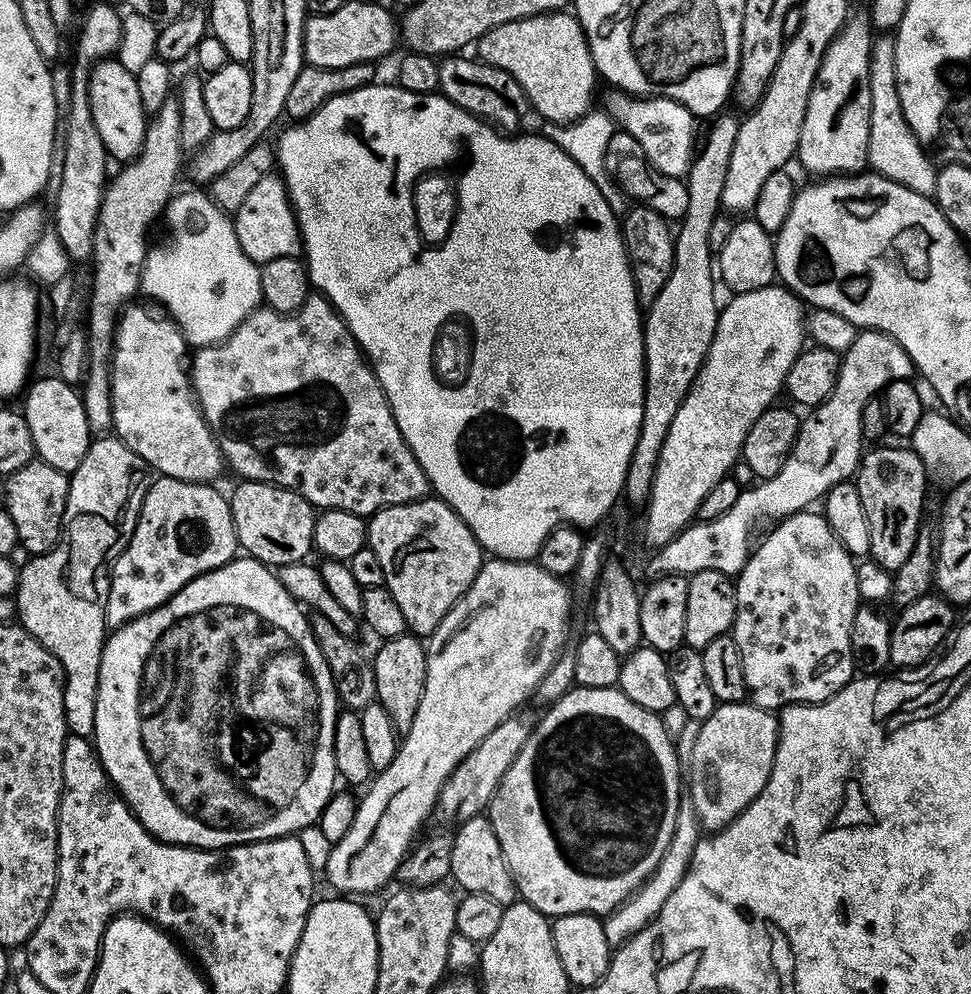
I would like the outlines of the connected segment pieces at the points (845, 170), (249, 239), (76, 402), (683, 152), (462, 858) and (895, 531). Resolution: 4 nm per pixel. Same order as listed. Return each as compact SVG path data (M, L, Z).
M853 14L849 16L848 21L842 26L842 30L830 42L826 54L822 58L822 66L818 66L818 74L814 78L814 86L810 90L810 98L806 102L806 118L802 118L802 134L798 138L796 147L796 156L800 164L808 172L813 172L813 177L827 178L837 174L855 174L869 163L868 161L868 139L871 134L871 92L870 92L870 66L872 56L872 43L874 41L874 29L867 15L859 16Z
M279 175L263 176L250 194L238 206L234 214L238 246L258 266L270 262L270 258L283 256L299 257L302 252L300 228L296 225L296 212L292 208L292 199L288 196L288 187Z
M59 374L34 380L27 385L23 393L22 411L26 418L26 426L30 426L30 438L34 438L36 456L42 462L54 466L54 470L70 474L78 470L78 466L82 466L82 458L86 458L86 450L94 439L94 433L86 422L82 398L79 391L64 381Z
M619 90L609 91L608 105L606 111L613 121L623 131L629 132L633 138L642 146L646 158L655 166L663 176L687 177L689 168L692 165L694 153L698 148L698 138L696 142L697 117L692 115L691 110L682 106L677 100L671 100L669 96L634 96Z
M487 815L472 816L459 827L460 829L455 829L452 838L454 850L450 854L451 879L457 880L464 887L465 893L486 894L486 898L494 898L494 902L505 906L517 903L516 883L502 854L498 834L494 834L494 826Z
M911 447L876 448L863 453L854 483L870 526L871 559L893 574L914 550L924 520L924 491L930 485L930 476Z

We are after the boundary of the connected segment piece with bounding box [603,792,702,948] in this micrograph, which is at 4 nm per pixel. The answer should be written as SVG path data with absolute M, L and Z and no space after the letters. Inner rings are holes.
M686 792L679 795L679 818L675 824L674 836L671 838L670 846L666 848L666 853L658 865L653 869L654 874L645 879L643 887L633 893L619 908L611 913L604 920L604 931L606 940L612 947L617 948L629 939L634 933L640 931L656 918L665 905L666 899L678 888L678 884L688 872L689 862L692 861L693 850L696 849L697 842L701 837L702 829L697 822L697 815L694 814L693 800Z

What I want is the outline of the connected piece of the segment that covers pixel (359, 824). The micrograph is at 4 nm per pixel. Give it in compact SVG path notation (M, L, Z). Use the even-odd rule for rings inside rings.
M488 558L481 563L474 582L456 605L438 622L426 640L426 682L418 702L418 714L408 732L403 733L400 749L386 770L375 773L359 797L350 830L330 850L330 862L323 875L340 894L376 892L395 877L398 866L417 839L416 831L433 813L440 788L446 778L460 765L462 758L501 724L528 695L540 687L542 678L565 651L568 627L572 624L572 592L559 576L550 574L539 562L532 560L501 560Z

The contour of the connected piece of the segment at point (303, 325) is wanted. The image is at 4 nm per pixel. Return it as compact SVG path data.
M319 294L309 295L304 305L291 314L275 312L270 307L258 306L244 321L220 344L211 344L205 348L195 349L190 360L190 375L192 391L196 394L196 402L200 406L200 413L204 416L216 435L220 444L220 453L224 455L227 467L233 468L240 478L255 480L258 483L274 484L282 488L295 489L298 495L309 501L317 509L333 508L346 510L350 514L358 514L371 518L380 508L389 508L399 504L413 504L415 500L425 499L429 495L430 485L418 458L410 450L406 438L398 430L398 422L394 422L392 411L388 405L386 394L366 363L366 357L360 351L360 344L350 334L346 322L337 314L332 303Z

